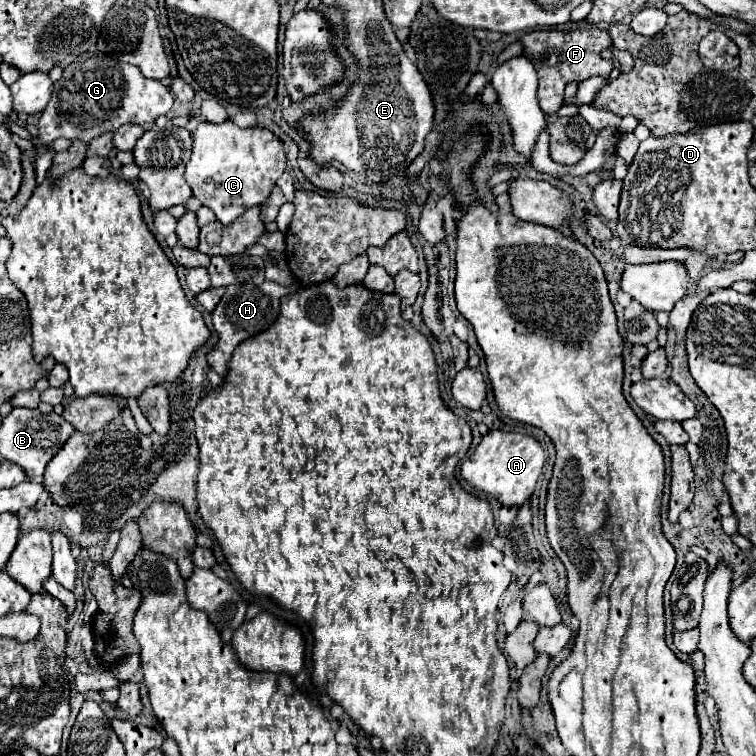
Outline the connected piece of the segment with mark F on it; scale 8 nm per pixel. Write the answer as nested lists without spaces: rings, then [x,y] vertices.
[[[531,31],[521,37],[523,53],[533,59],[539,75],[539,103],[545,113],[555,113],[563,105],[563,89],[569,81],[585,81],[593,75],[609,75],[611,61],[599,57],[599,51],[611,47],[607,31]]]

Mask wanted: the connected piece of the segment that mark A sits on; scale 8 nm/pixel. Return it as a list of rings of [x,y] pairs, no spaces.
[[[489,431],[477,449],[463,461],[461,477],[477,491],[495,497],[503,507],[521,507],[535,491],[545,463],[545,451],[537,439],[521,433]]]

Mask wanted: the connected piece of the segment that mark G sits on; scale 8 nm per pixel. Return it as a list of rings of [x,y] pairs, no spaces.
[[[103,55],[93,61],[73,61],[63,69],[61,79],[53,87],[51,101],[39,117],[39,143],[49,147],[55,139],[79,139],[91,143],[97,135],[117,131],[125,123],[151,129],[159,115],[167,115],[173,107],[171,91],[161,83],[147,79],[139,73],[139,67],[103,61]]]

